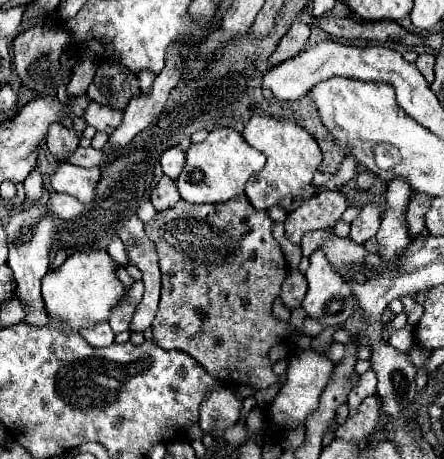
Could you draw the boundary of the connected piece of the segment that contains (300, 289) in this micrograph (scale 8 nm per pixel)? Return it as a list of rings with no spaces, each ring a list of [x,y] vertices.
[[[291,270],[285,278],[285,282],[281,284],[281,292],[279,292],[279,298],[281,302],[293,310],[293,308],[299,308],[303,298],[307,294],[307,280],[305,276],[299,272],[299,270]]]

